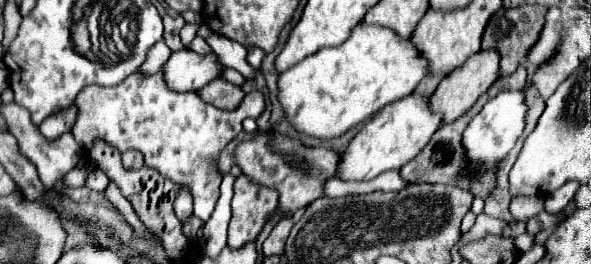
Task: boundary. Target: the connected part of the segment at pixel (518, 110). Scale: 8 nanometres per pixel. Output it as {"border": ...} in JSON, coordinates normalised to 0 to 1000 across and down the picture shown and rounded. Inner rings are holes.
{"border":[[[887,341],[846,348],[839,371],[832,371],[785,492],[782,545],[785,545],[792,606],[799,614],[795,636],[819,652],[819,644],[836,636],[846,606],[853,606],[856,583],[873,545],[873,530],[883,515],[883,492],[890,477],[890,432],[893,432],[893,402],[890,402]]]}

